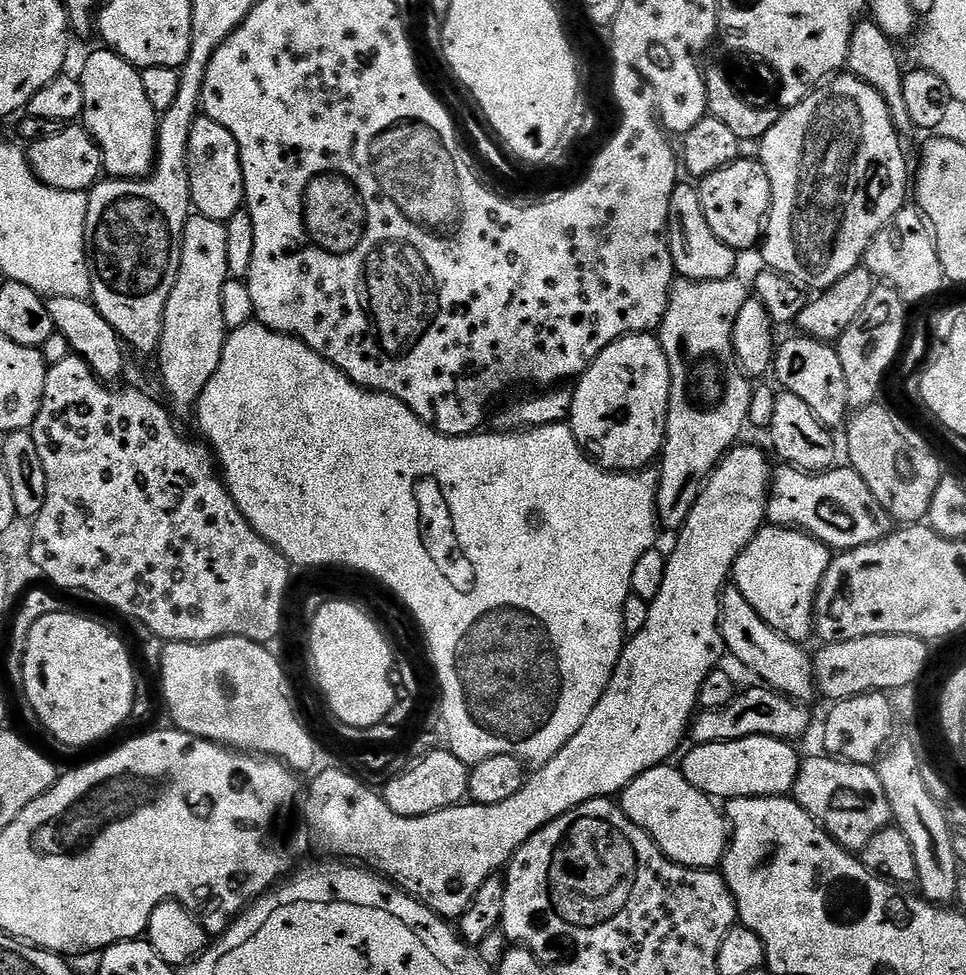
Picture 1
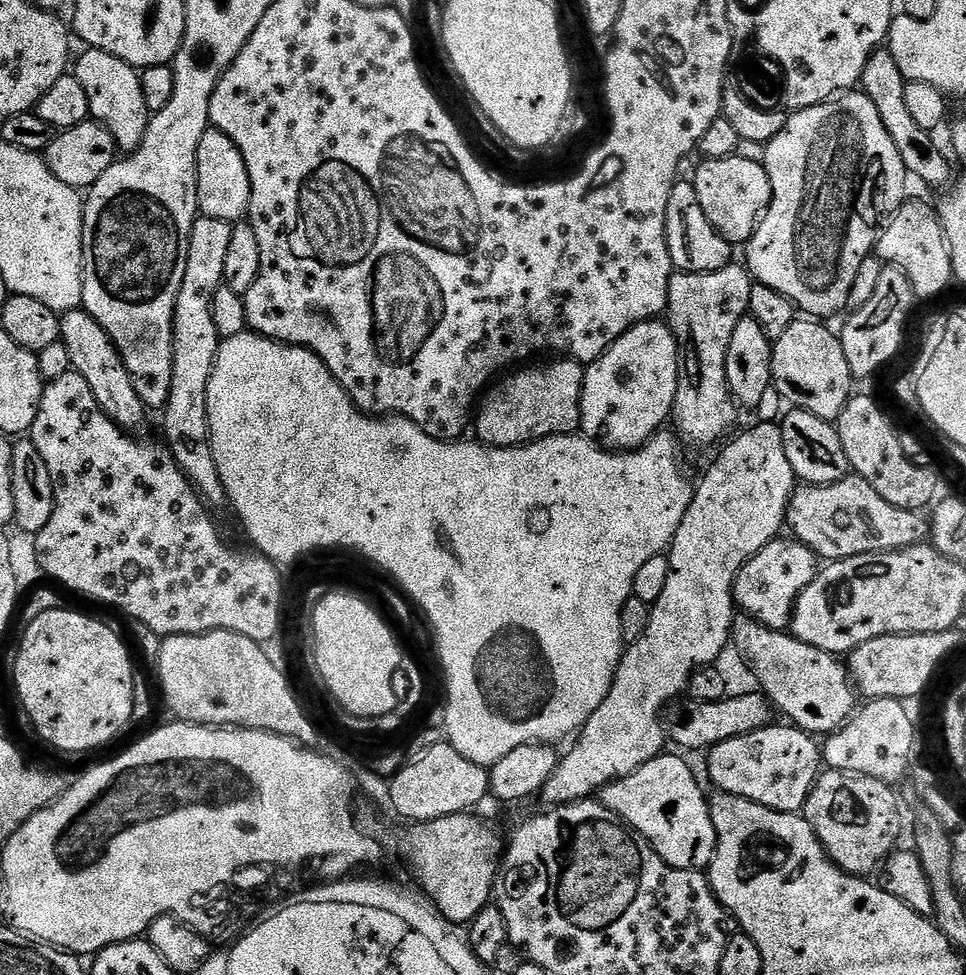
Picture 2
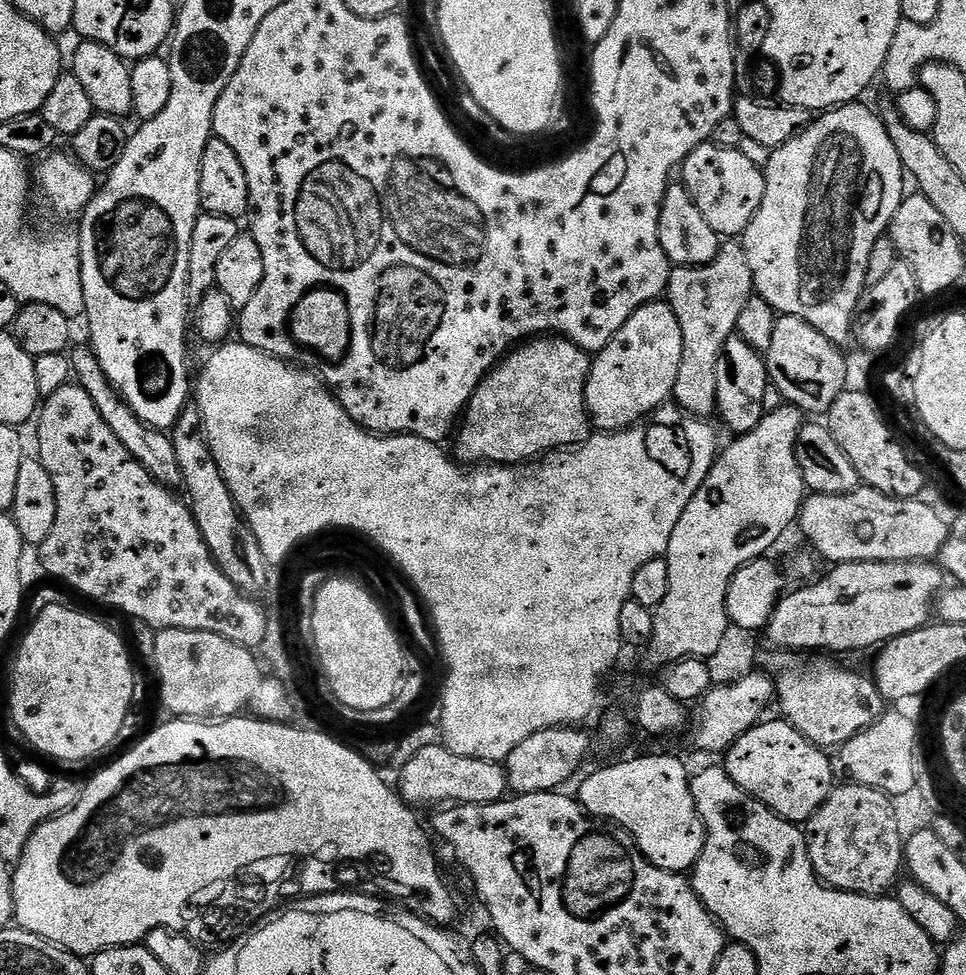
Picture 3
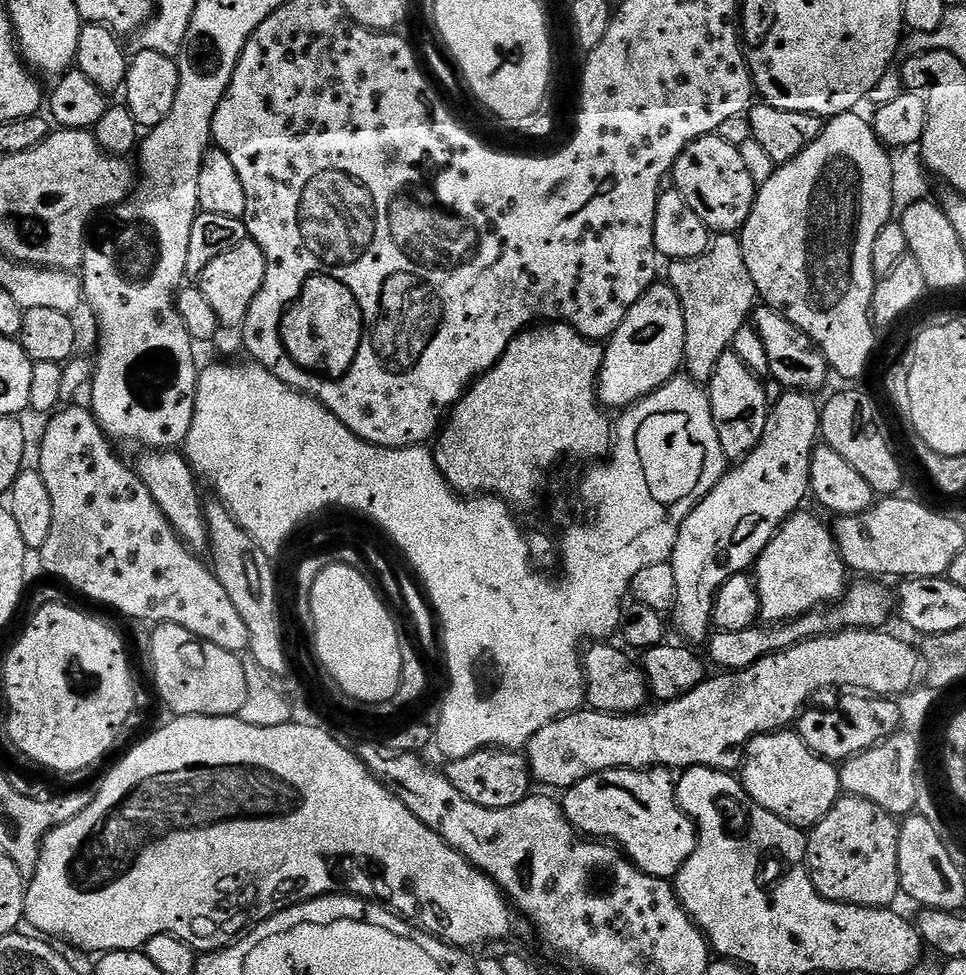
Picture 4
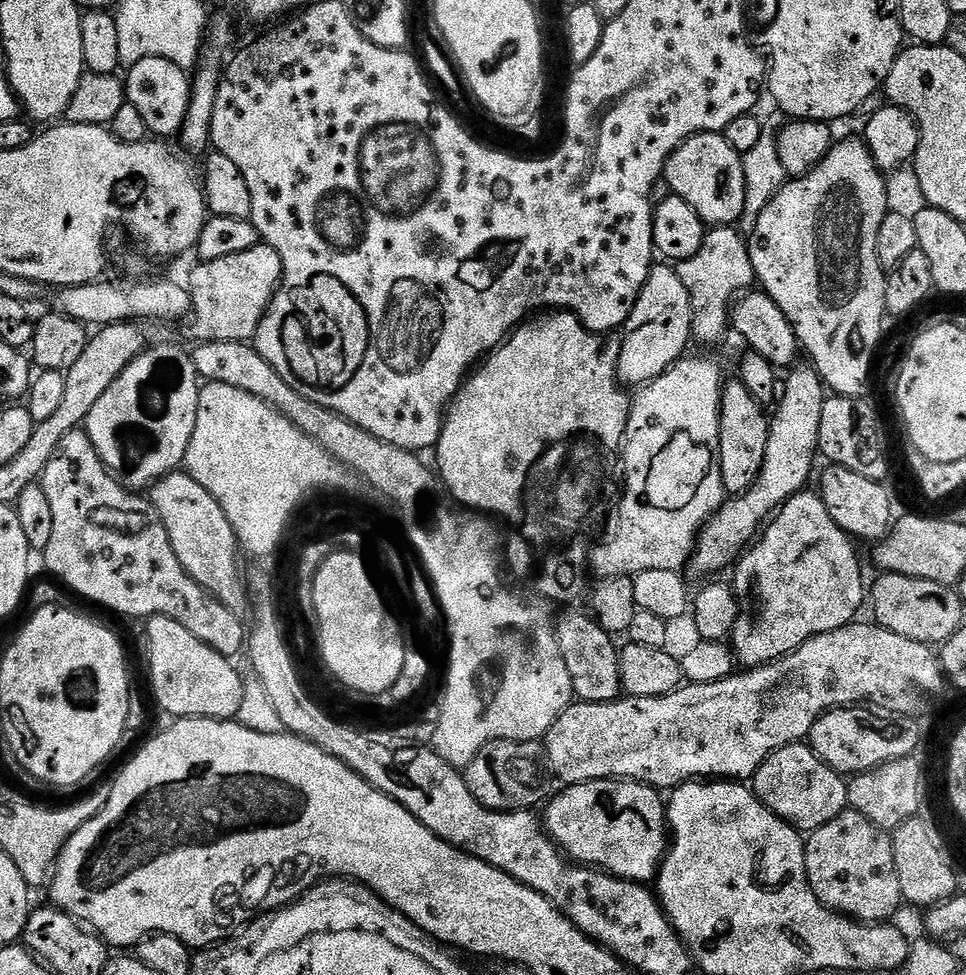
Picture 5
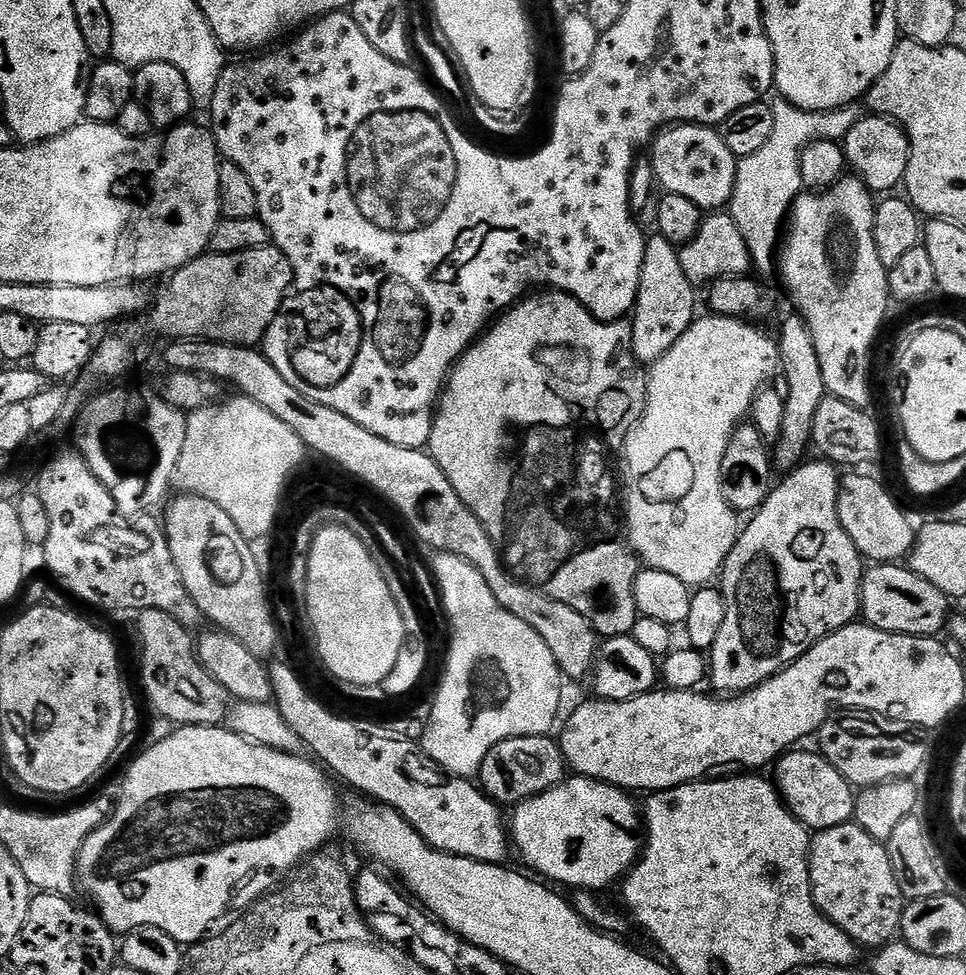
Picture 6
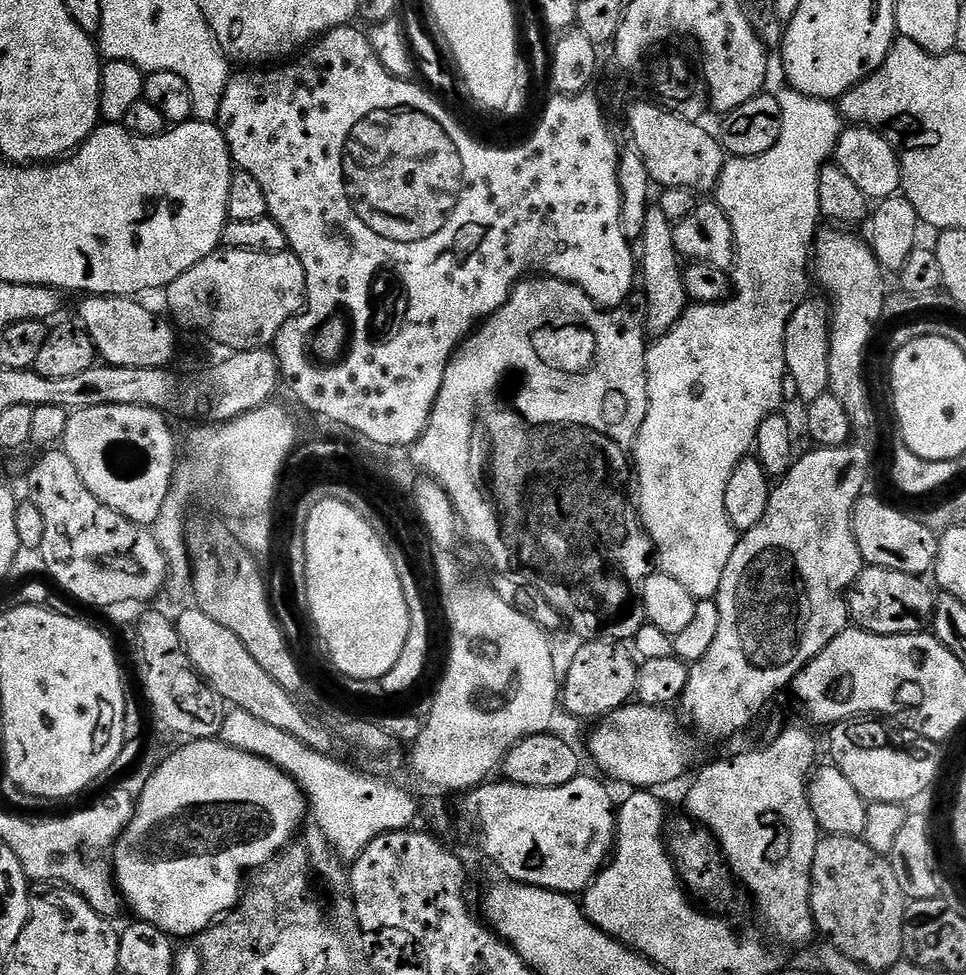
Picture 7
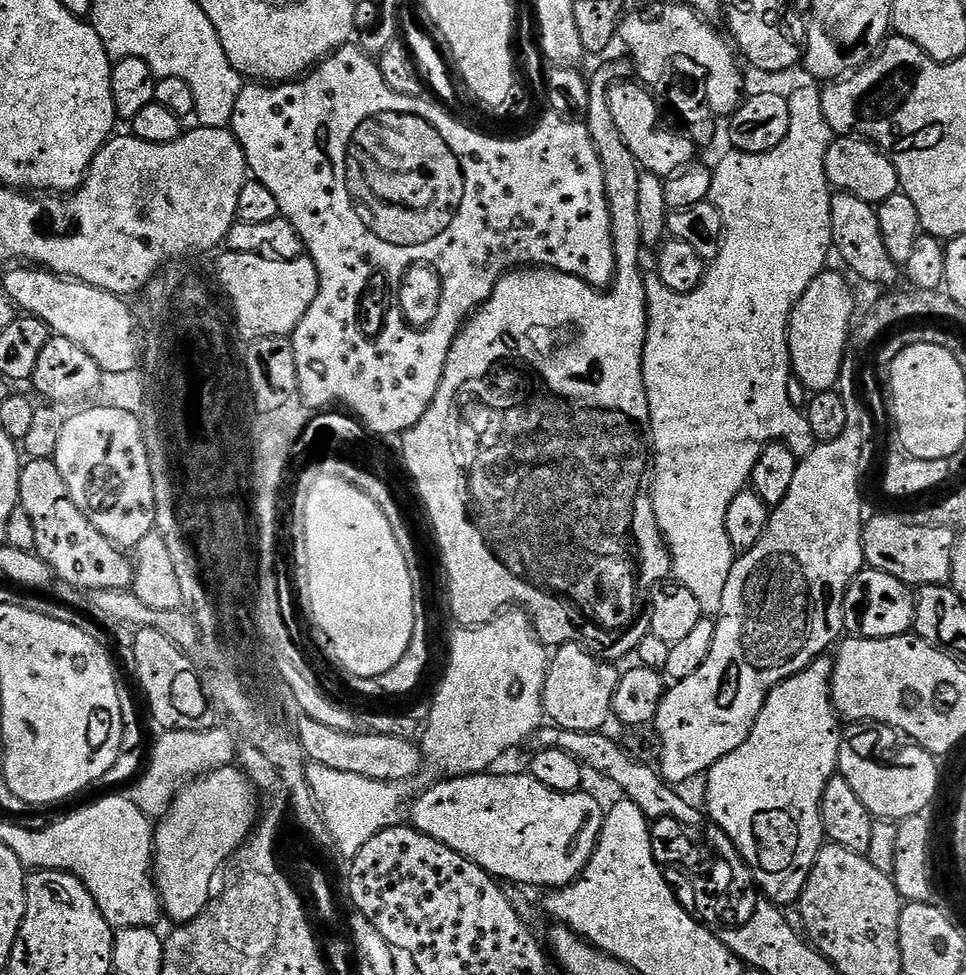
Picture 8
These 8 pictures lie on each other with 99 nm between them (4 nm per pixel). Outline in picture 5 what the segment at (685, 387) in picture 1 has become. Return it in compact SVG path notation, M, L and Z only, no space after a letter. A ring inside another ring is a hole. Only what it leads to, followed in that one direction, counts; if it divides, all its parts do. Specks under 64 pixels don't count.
M736 226L709 227L704 233L702 250L698 250L694 258L686 258L675 265L678 278L682 278L682 286L686 286L690 294L695 343L708 344L711 340L720 340L724 335L729 335L734 301L757 283L749 241L746 236L744 240L738 229Z

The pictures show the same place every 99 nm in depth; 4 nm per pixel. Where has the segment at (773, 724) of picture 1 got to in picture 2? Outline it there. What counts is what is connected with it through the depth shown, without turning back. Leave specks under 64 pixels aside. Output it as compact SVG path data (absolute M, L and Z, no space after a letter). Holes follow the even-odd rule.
M753 690L745 696L729 695L719 702L698 702L687 698L676 698L665 707L662 713L664 734L685 753L700 752L712 748L718 742L726 742L730 738L745 736L757 732L760 728L767 728L773 723L774 709L768 702L768 697Z

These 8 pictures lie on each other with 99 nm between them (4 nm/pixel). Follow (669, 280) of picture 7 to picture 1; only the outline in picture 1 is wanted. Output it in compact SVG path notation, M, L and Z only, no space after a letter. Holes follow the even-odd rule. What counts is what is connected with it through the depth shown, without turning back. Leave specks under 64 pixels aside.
M633 334L616 340L575 381L572 394L572 433L581 448L601 468L610 472L635 472L649 467L664 450L664 431L668 425L670 366L659 339L652 334Z

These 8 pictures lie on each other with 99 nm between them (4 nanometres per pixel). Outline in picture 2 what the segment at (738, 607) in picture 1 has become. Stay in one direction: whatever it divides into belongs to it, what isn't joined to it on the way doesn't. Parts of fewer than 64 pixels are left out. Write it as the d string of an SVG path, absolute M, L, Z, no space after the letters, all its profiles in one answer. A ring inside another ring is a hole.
M737 615L732 622L731 647L748 663L752 676L757 680L759 691L768 697L769 704L777 713L789 716L791 723L816 738L824 738L850 719L858 704L858 693L848 675L847 667L839 655L818 650L806 642L797 640L787 631L774 632L751 616Z

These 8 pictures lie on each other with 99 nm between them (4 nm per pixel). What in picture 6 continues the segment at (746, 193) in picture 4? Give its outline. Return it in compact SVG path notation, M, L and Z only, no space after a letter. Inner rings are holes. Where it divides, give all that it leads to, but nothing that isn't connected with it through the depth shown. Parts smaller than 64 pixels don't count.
M680 122L661 131L650 145L656 182L665 193L682 194L702 210L724 210L734 194L738 157L715 127ZM652 152L652 153L651 153Z

